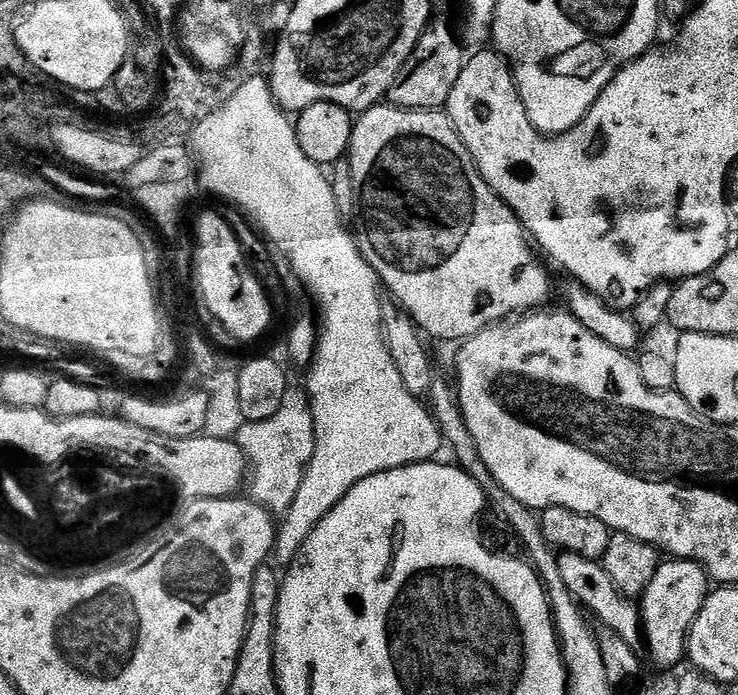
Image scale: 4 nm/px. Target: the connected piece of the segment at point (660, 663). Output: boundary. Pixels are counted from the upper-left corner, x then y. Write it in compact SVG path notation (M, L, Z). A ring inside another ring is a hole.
M668 558L661 563L650 586L639 601L642 632L652 660L660 668L672 668L685 659L688 635L710 591L708 571L693 560ZM709 584L709 585L708 585Z

